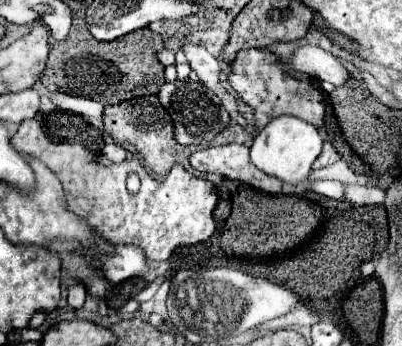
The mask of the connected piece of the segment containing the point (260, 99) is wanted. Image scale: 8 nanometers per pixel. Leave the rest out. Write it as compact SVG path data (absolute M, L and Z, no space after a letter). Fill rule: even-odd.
M261 49L239 51L233 61L233 73L229 75L229 83L241 95L241 99L255 109L255 129L257 131L261 131L269 121L281 115L293 115L293 117L305 119L307 123L315 127L323 125L325 105L323 105L321 91L313 87L311 83L289 77L281 69L277 57L269 51L261 51Z

